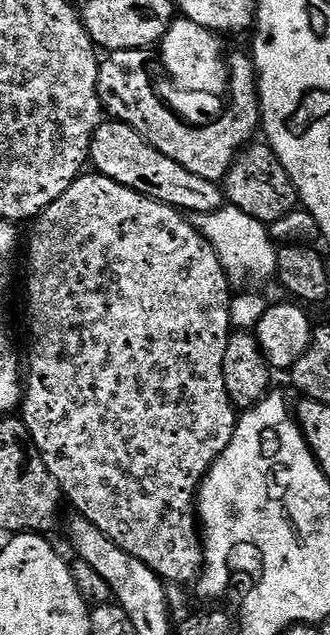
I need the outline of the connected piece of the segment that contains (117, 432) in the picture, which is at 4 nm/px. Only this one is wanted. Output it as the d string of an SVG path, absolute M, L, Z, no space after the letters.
M95 172L85 173L77 178L74 184L70 184L70 188L66 188L66 192L62 192L62 196L58 196L58 200L54 200L54 204L50 204L40 213L40 217L35 219L31 226L32 235L28 238L28 283L24 286L24 322L28 325L28 358L26 354L26 381L22 386L22 411L24 410L22 421L24 427L28 430L28 435L32 438L32 445L36 447L37 452L42 456L50 476L54 476L54 480L60 485L61 495L67 501L68 498L72 501L72 506L76 509L73 511L79 517L90 520L94 524L94 528L98 528L110 541L118 544L118 548L122 548L130 556L142 560L142 564L149 566L165 583L195 583L202 573L202 565L204 563L202 536L198 531L198 491L204 477L208 475L208 469L214 465L218 460L218 456L230 444L238 421L238 411L233 406L226 392L226 382L222 376L222 356L226 356L228 335L233 333L230 308L228 307L230 281L227 273L224 271L222 263L219 262L219 257L214 248L203 235L191 226L189 219L181 211L175 210L173 206L162 204L158 200L150 200L146 196L142 196L138 192L134 192L130 188L126 188L122 184L118 184L114 180L110 180L106 176Z

